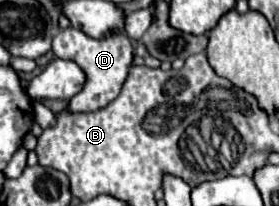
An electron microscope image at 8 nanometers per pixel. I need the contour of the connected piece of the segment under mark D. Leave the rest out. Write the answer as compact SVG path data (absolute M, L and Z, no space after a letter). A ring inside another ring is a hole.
M65 28L53 38L53 54L63 60L73 60L85 72L83 90L67 104L69 112L95 112L113 102L133 66L133 44L125 34L113 34L105 40L95 40L77 28Z

